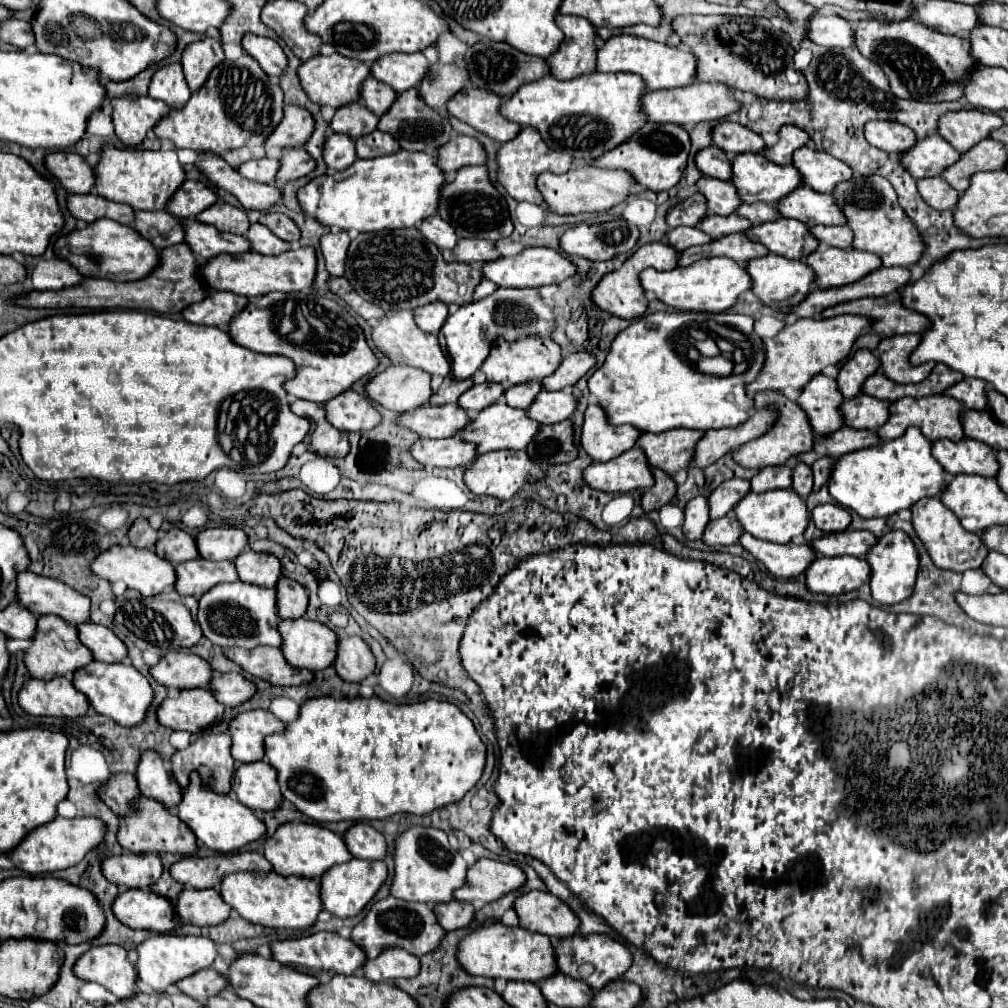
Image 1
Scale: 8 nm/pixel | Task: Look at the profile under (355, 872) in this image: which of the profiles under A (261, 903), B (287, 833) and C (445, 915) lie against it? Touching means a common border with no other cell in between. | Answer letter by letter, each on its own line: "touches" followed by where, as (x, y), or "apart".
A: touches (319, 896)
B: touches (333, 865)
C: apart

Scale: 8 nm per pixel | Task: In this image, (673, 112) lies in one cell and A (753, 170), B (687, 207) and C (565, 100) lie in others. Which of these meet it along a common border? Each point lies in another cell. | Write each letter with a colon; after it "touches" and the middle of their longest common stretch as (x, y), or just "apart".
A: apart
B: apart
C: touches (642, 107)

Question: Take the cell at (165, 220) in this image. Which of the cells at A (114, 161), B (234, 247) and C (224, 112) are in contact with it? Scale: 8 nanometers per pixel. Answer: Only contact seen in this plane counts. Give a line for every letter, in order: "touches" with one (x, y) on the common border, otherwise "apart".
A: touches (150, 210)
B: touches (183, 230)
C: apart

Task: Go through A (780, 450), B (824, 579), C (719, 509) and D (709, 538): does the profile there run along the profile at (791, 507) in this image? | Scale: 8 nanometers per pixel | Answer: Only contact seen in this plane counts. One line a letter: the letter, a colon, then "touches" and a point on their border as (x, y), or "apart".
A: apart
B: apart
C: touches (740, 500)
D: touches (738, 521)

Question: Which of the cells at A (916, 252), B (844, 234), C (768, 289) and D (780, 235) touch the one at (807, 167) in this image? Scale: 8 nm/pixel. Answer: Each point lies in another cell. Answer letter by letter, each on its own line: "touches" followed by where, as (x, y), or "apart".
A: touches (840, 182)
B: apart
C: apart
D: apart

